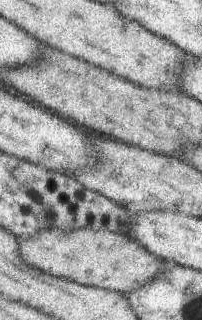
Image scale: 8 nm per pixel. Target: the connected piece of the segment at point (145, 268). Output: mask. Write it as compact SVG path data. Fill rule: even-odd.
M45 228L30 237L20 238L21 257L27 265L45 273L86 286L97 286L128 293L145 287L161 271L167 271L169 261L153 255L147 247L129 233L81 228L75 231Z

